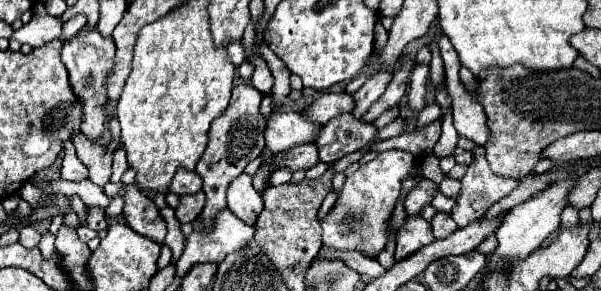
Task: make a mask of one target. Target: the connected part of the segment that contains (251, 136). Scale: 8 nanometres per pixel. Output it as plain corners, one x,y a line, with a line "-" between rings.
241,83
233,87
233,97
231,103
227,107
227,111
213,121
211,131
209,131
209,145
203,151
199,163
197,163
197,173
203,179
203,191
207,195
207,203
205,209
201,213
201,221
205,221
205,225
213,225
213,217
217,217
217,213
221,213
221,209
227,209
225,205
225,197
227,197
227,189
231,185
233,179
237,179
245,165
249,161
253,161
255,157
261,155
261,151
265,149
265,115
261,113
259,105
261,105
263,93
257,91
253,85
249,83

